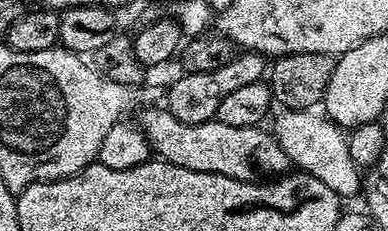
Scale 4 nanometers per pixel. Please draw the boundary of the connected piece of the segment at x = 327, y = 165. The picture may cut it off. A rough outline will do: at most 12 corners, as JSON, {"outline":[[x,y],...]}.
{"outline":[[318,110],[274,116],[273,134],[302,174],[340,200],[361,191],[347,135]]}

